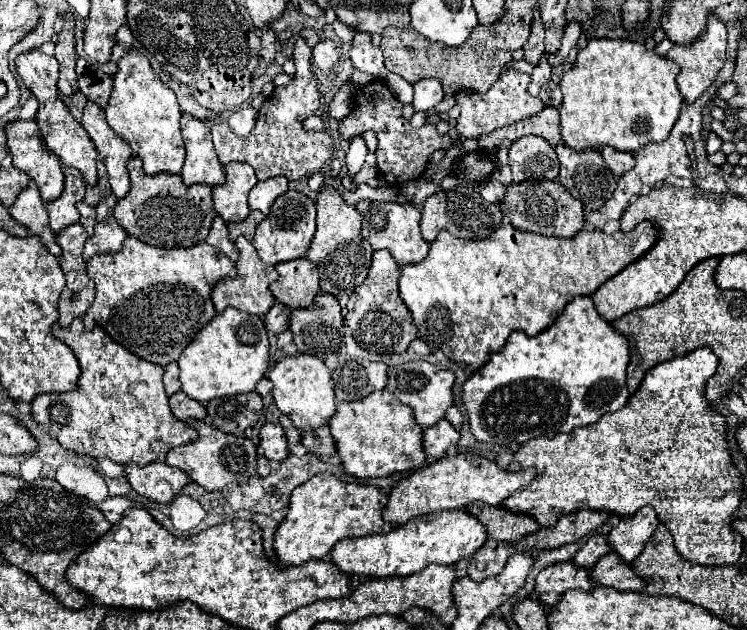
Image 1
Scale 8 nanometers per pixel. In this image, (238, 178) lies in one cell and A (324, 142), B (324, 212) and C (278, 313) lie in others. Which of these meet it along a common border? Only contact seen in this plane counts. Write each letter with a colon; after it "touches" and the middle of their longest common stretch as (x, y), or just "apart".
A: touches (248, 164)
B: apart
C: apart

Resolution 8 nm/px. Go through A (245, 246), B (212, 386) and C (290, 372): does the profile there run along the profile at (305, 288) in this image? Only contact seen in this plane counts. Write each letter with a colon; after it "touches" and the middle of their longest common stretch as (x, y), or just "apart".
A: touches (271, 284)
B: apart
C: apart

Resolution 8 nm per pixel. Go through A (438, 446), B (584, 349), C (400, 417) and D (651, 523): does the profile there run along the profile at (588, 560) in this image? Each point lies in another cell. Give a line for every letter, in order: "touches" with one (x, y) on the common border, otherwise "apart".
A: apart
B: apart
C: apart
D: touches (609, 543)

